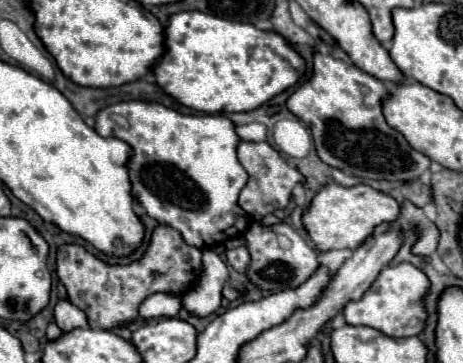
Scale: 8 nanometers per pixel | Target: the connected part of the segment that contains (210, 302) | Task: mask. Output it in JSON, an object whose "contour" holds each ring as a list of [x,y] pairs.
{"contour":[[[205,249],[203,251],[203,275],[199,275],[199,287],[195,291],[187,291],[181,299],[181,307],[193,317],[209,317],[221,305],[221,289],[227,281],[227,265],[221,257]]]}

